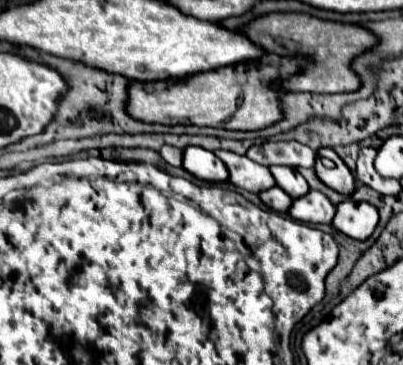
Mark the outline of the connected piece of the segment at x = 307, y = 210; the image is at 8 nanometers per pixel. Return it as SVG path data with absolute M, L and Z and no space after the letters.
M311 190L305 196L293 200L289 214L291 218L307 224L331 224L335 216L335 206L325 194Z

